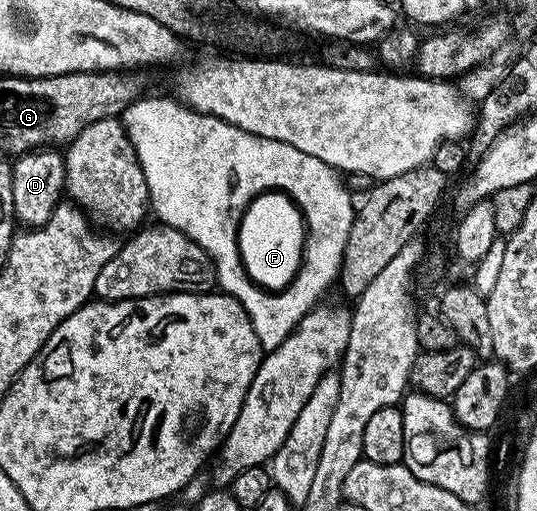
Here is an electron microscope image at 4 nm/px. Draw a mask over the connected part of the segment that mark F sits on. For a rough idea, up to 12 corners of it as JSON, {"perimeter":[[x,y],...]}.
{"perimeter":[[258,194],[237,233],[254,285],[286,288],[306,233],[292,198]]}

